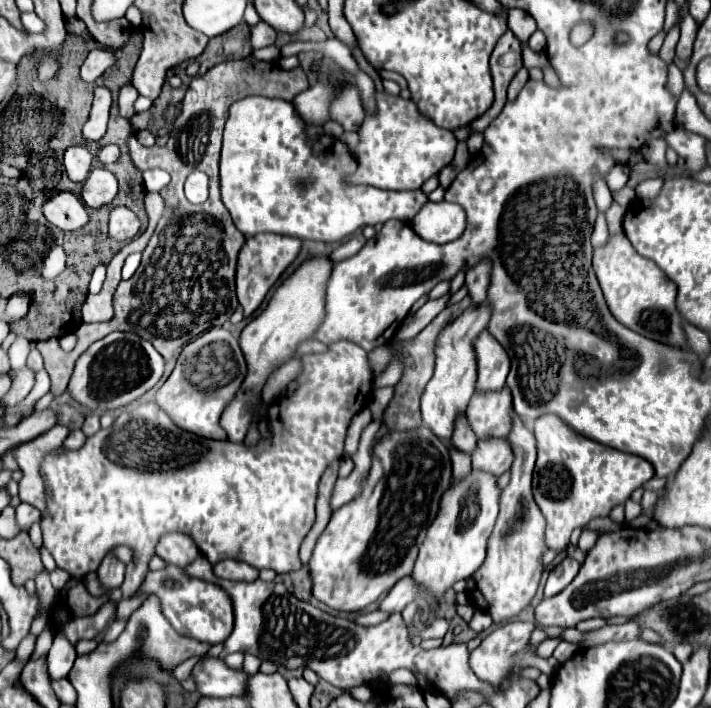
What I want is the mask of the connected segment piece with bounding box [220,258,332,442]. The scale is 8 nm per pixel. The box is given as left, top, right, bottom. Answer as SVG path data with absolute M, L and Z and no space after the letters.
M314 258L314 260L304 262L274 292L268 308L242 330L240 346L242 346L242 352L248 362L248 376L242 384L240 392L236 394L236 398L224 410L222 420L220 420L222 428L226 430L226 434L232 442L244 440L244 436L248 432L248 424L250 424L254 408L256 408L256 402L258 402L254 396L262 390L270 372L274 372L280 364L284 364L288 358L292 358L292 354L296 352L296 346L302 340L312 338L318 324L322 322L322 318L324 318L324 286L330 276L330 270L332 270L332 262L328 258Z

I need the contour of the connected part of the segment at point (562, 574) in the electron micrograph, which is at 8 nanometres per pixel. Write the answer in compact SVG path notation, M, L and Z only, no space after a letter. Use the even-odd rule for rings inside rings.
M564 558L558 566L554 566L554 570L550 572L548 580L546 580L546 588L544 588L544 596L550 598L558 592L562 592L578 574L580 570L580 564L572 558Z

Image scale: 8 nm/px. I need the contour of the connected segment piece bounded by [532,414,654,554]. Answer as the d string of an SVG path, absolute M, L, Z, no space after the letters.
M554 414L538 418L534 434L538 442L532 482L534 500L546 518L546 548L558 554L566 550L574 528L584 528L594 518L610 516L614 506L626 504L630 494L654 476L654 468L648 460L588 440Z

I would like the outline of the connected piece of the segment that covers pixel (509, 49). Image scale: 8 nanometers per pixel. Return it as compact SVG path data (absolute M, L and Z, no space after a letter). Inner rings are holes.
M508 30L496 44L492 58L490 58L490 68L494 76L494 102L492 106L480 117L470 124L470 134L482 132L492 120L494 120L504 108L507 101L507 88L514 74L522 68L522 44L520 40Z

